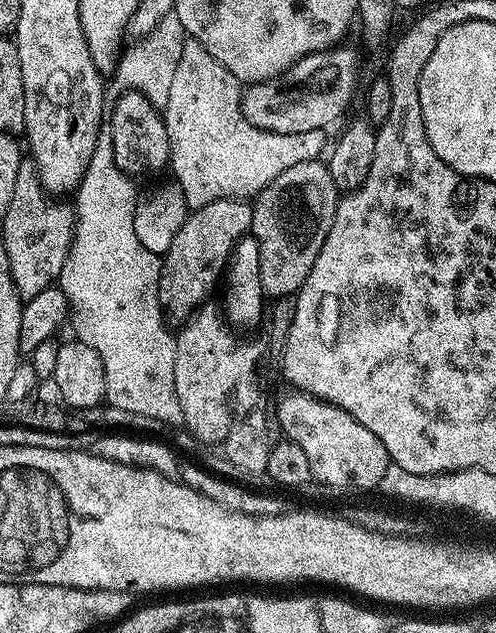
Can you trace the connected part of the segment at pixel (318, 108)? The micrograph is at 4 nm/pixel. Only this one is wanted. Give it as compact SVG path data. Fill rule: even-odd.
M342 47L308 52L283 76L249 85L240 96L242 117L265 132L304 134L326 129L334 118L343 114L358 84L358 52L354 48Z

